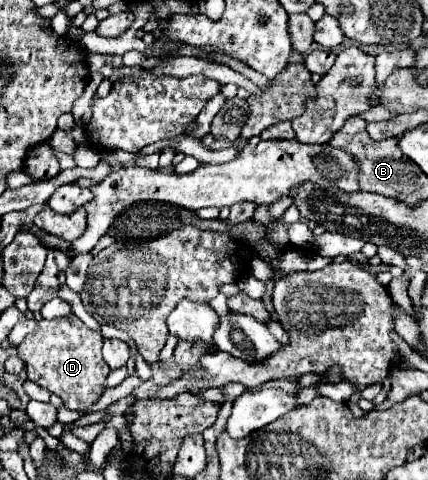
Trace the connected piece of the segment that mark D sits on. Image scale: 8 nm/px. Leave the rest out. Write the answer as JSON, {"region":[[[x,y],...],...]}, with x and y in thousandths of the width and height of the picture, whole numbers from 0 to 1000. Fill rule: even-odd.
{"region":[[[154,656],[140,665],[98,665],[70,702],[61,702],[40,723],[42,742],[61,756],[65,790],[84,802],[131,819],[159,852],[206,852],[215,848],[243,806],[243,790],[257,765],[238,748],[238,698],[210,690],[178,656]]]}

